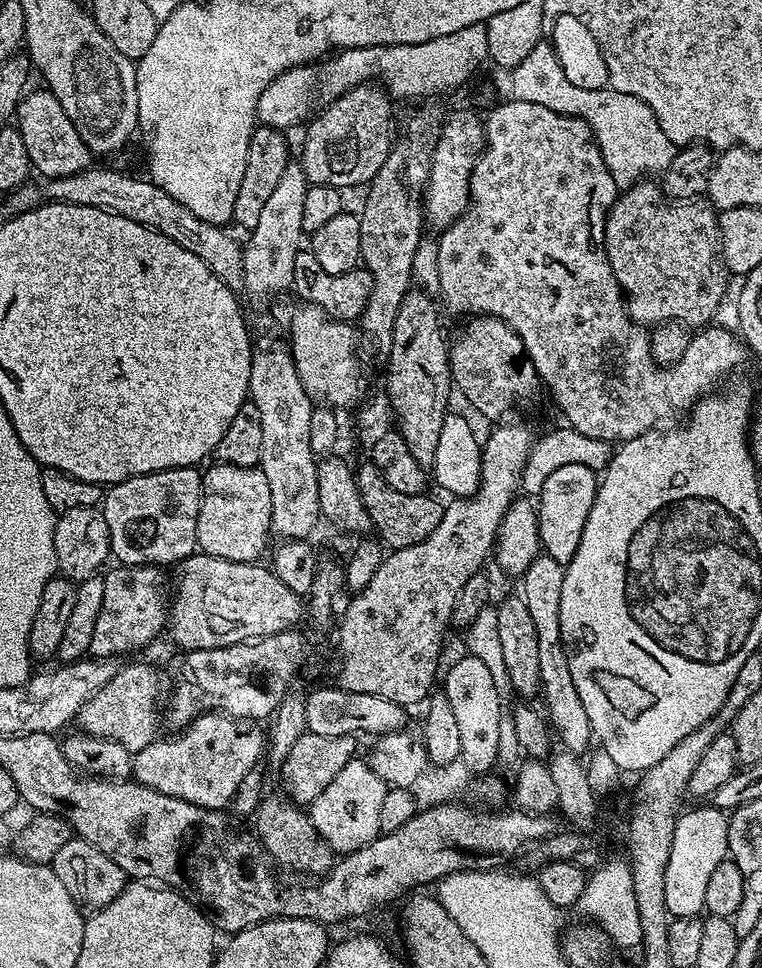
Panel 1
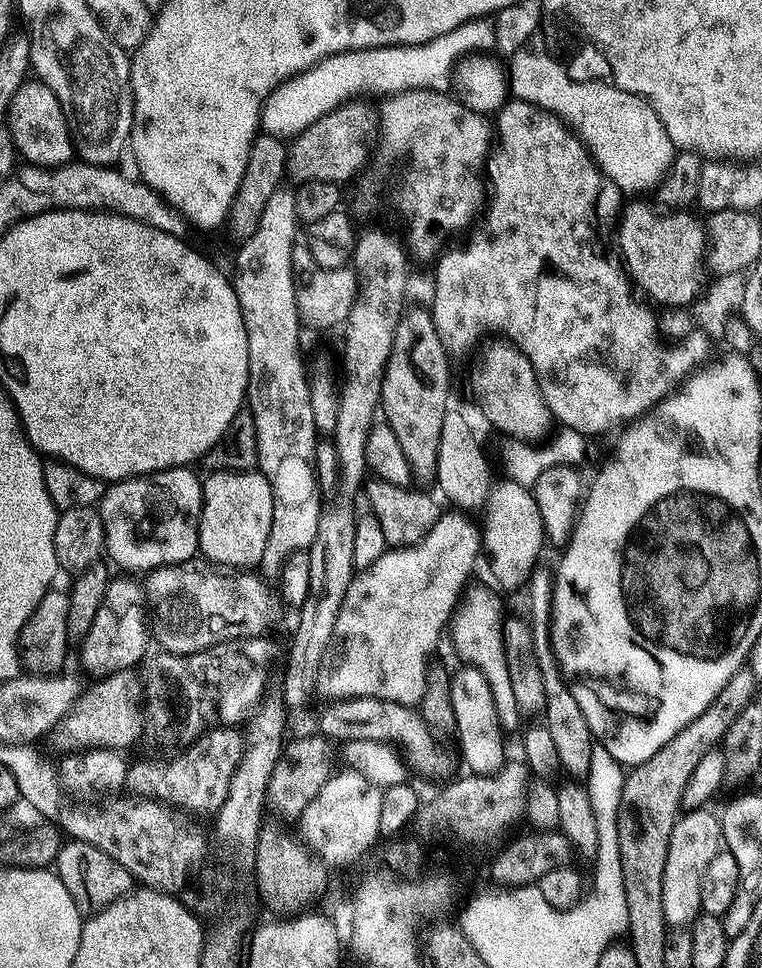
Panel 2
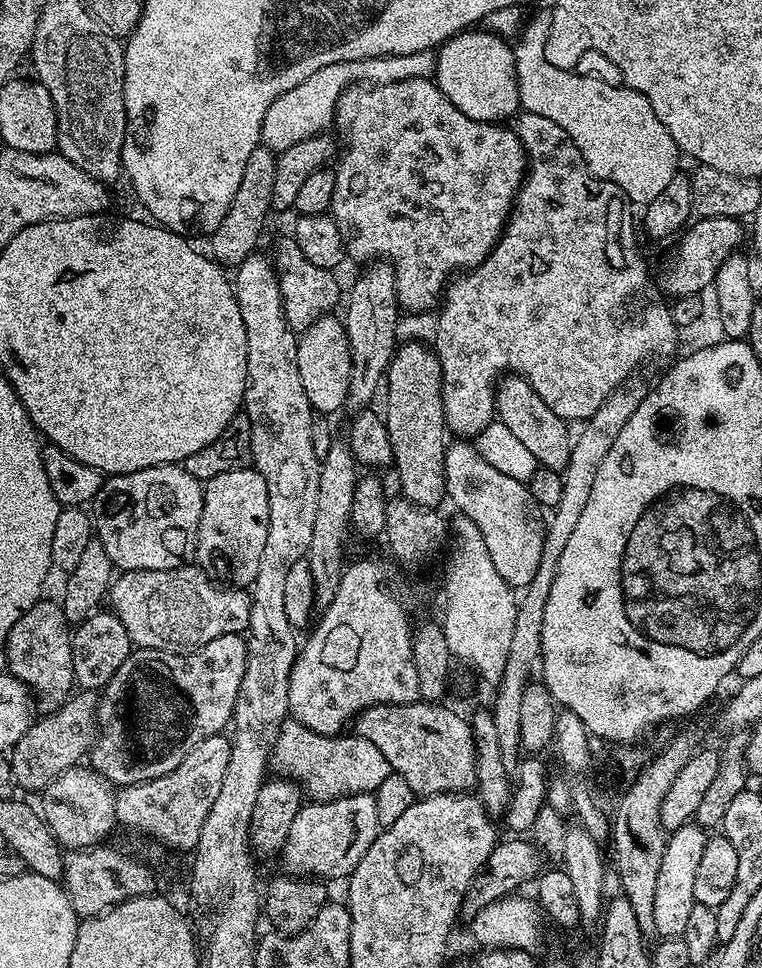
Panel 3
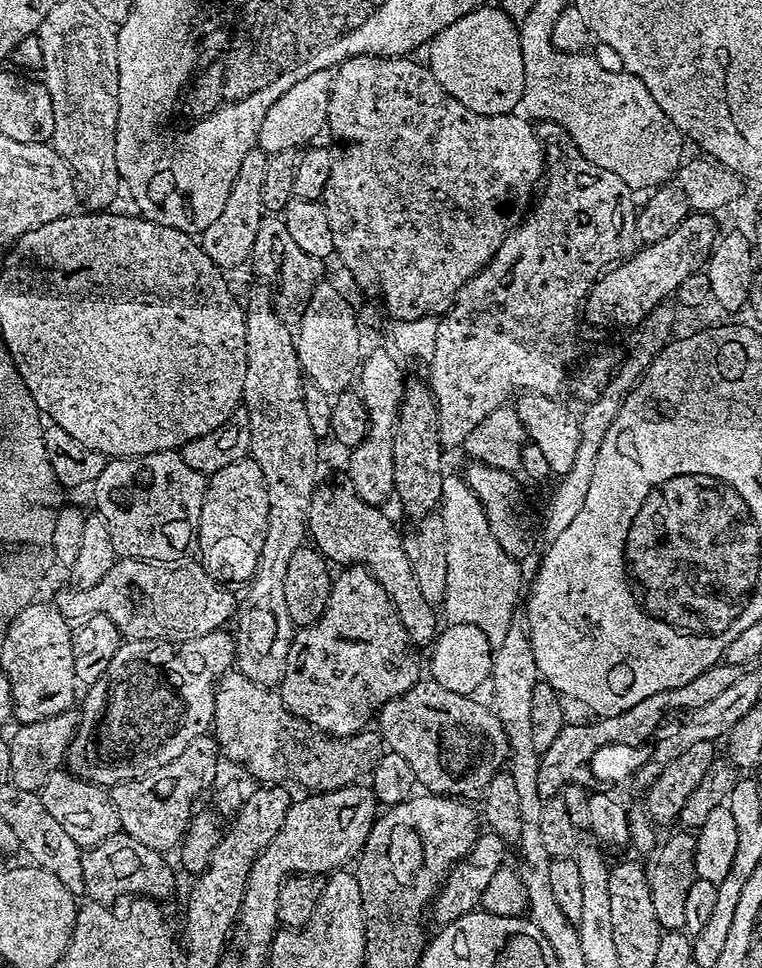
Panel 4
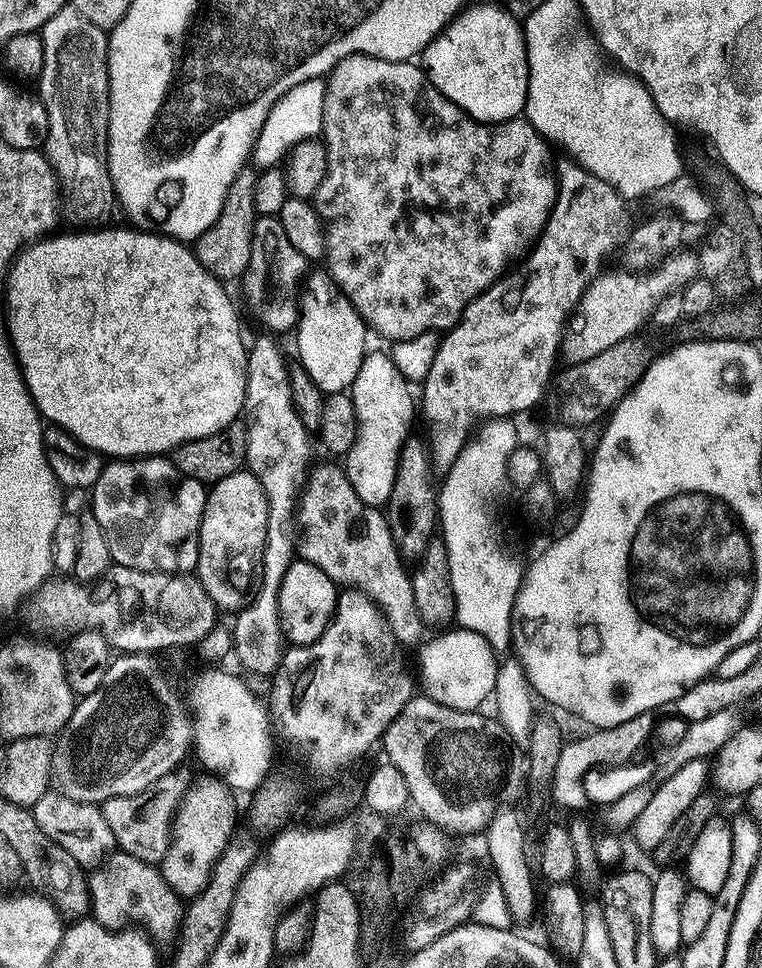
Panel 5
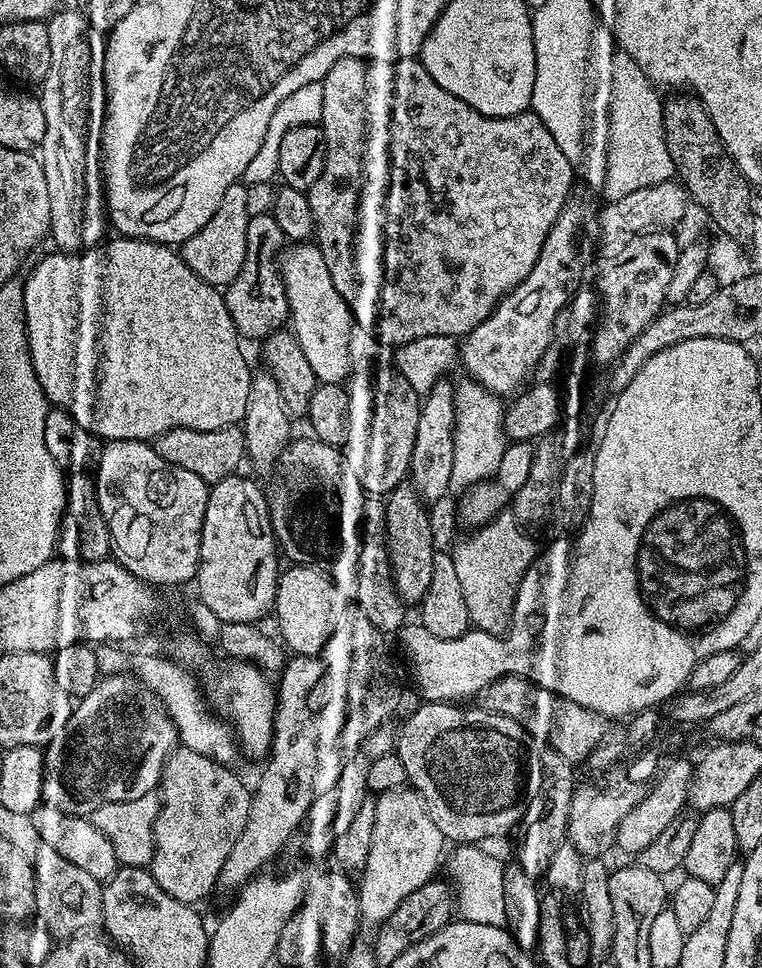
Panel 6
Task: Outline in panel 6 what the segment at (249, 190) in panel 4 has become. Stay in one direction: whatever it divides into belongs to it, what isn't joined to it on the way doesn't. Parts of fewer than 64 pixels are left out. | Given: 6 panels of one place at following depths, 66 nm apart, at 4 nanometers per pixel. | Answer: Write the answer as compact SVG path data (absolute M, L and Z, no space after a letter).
M243 183L232 184L230 190L226 190L214 218L210 218L210 222L206 222L198 234L182 245L186 266L190 266L190 270L208 284L227 286L234 282L234 278L238 278L238 270L242 270L242 262L246 258L246 226L249 217L246 212L246 194L247 187Z

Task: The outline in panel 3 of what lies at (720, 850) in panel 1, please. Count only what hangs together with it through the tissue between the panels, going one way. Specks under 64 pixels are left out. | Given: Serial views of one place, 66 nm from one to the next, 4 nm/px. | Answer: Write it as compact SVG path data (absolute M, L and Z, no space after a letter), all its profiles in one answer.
M689 822L681 828L671 829L665 842L665 852L662 854L662 864L659 867L657 885L654 893L654 929L661 937L683 936L686 921L690 918L690 910L697 903L694 898L694 874L702 859L702 850L706 850L709 833L695 822Z

